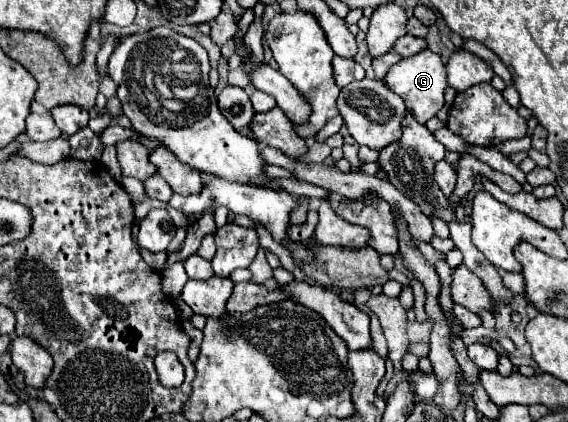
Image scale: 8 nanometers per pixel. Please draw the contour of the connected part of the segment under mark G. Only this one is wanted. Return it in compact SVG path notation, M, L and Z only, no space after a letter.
M422 49L420 53L406 57L406 59L398 61L396 65L392 65L384 77L384 85L390 91L398 93L406 101L406 109L414 115L414 119L424 125L428 119L432 119L444 107L444 91L448 87L446 67L438 53L434 53L430 49Z

